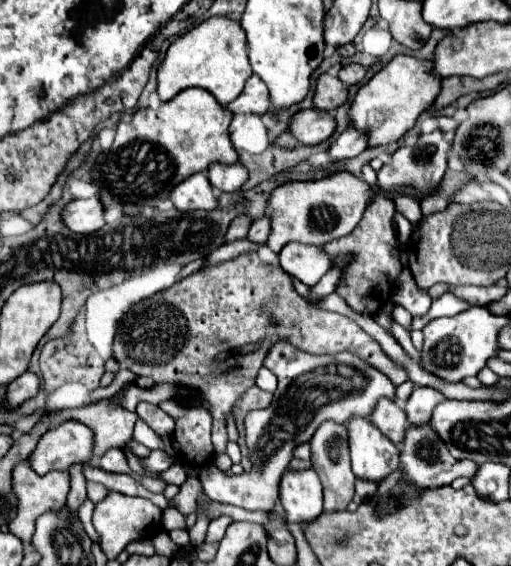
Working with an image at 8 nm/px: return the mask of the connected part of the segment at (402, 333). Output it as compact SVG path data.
M394 320L392 321L391 334L402 346L406 353L420 359L421 354L419 351L416 350L416 348L414 348L411 342L410 332L405 330Z

